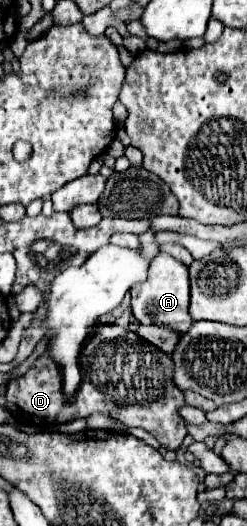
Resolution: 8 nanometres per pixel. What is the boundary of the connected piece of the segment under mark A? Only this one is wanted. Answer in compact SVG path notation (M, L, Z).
M159 253L151 259L147 279L131 287L131 309L139 323L143 325L169 325L179 333L185 333L193 319L189 315L189 273L183 263L167 253Z

